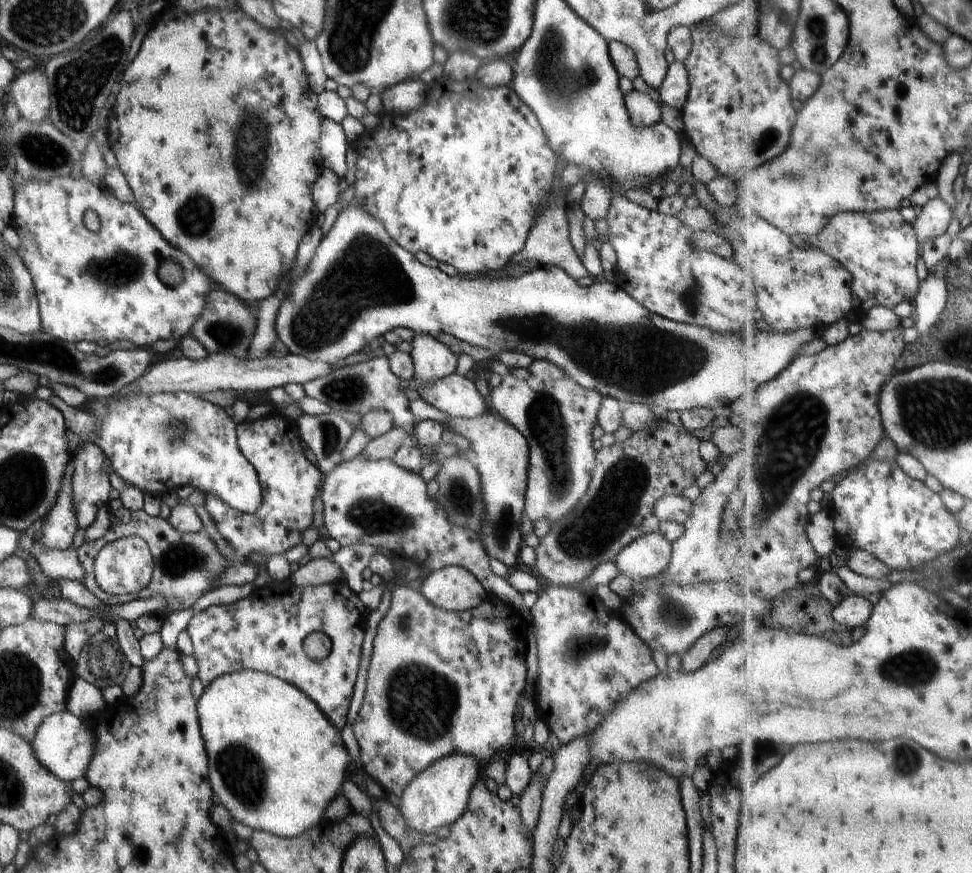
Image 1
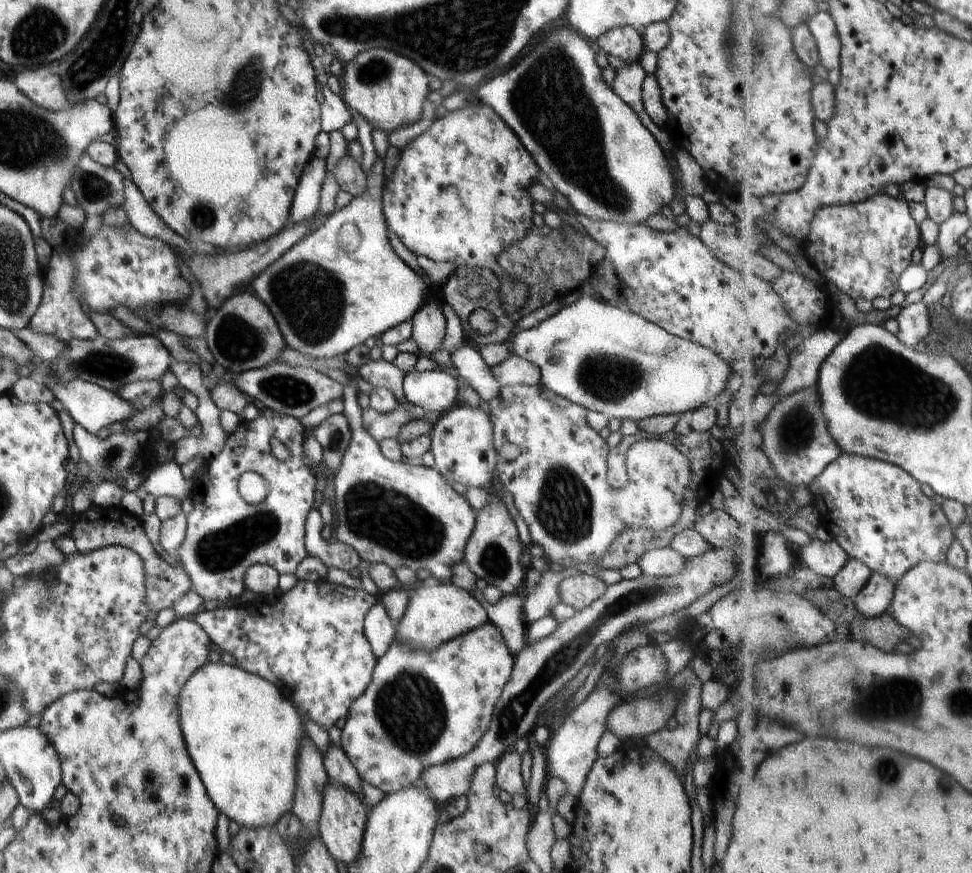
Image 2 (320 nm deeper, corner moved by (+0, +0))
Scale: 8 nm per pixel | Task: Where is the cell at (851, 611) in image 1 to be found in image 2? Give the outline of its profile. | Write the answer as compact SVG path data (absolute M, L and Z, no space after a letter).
M873 574L868 585L853 598L856 609L870 618L880 618L891 609L897 583L882 574Z

